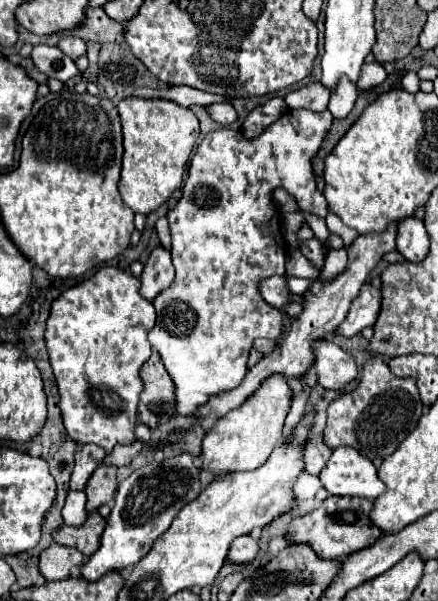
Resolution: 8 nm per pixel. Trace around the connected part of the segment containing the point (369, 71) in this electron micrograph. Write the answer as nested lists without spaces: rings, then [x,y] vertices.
[[[375,61],[375,63],[365,63],[365,65],[363,65],[363,73],[361,73],[359,81],[357,81],[357,87],[359,87],[361,91],[373,89],[373,87],[377,87],[379,83],[383,83],[385,77],[387,77],[387,71],[383,69],[381,63],[377,63],[377,61]]]

